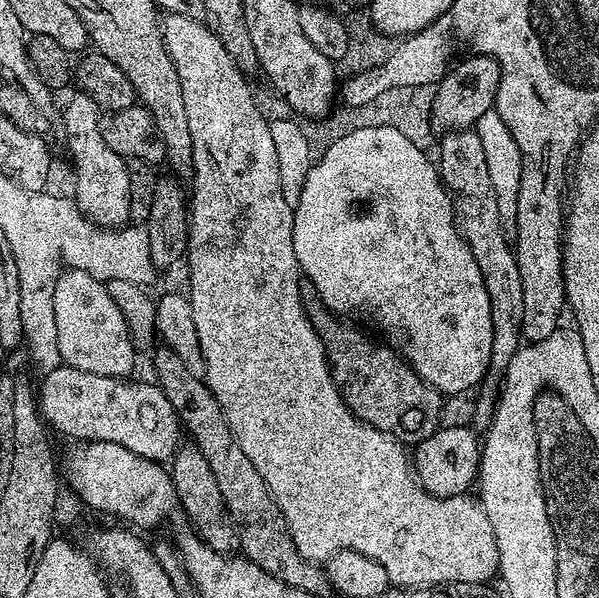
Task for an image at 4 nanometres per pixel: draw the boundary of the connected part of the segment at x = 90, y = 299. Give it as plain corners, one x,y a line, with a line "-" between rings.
66,269
57,280
53,296
54,322
57,327
57,346
60,361
68,368
85,370
89,374
101,374
116,378
130,377
137,351
133,345
126,318
111,298
104,281
93,278
87,271

